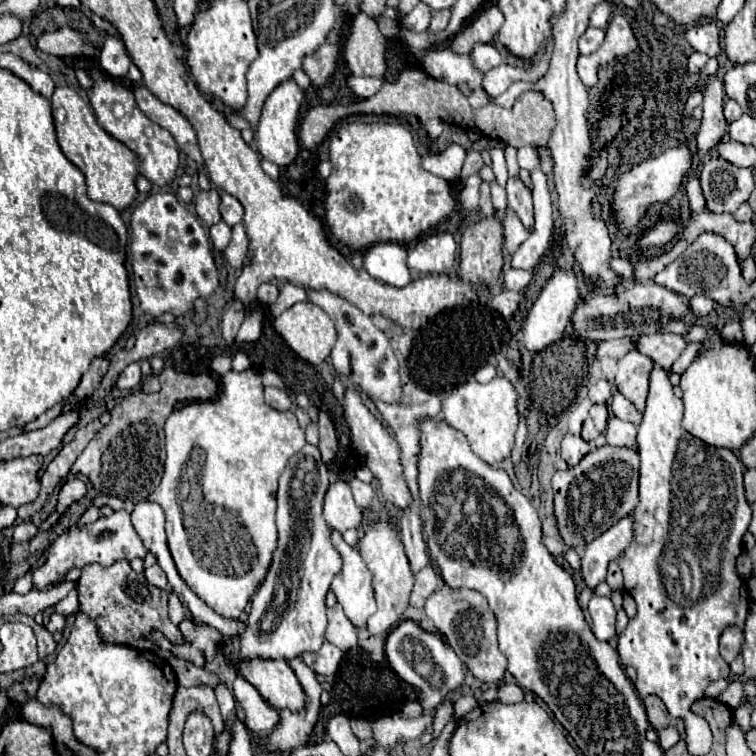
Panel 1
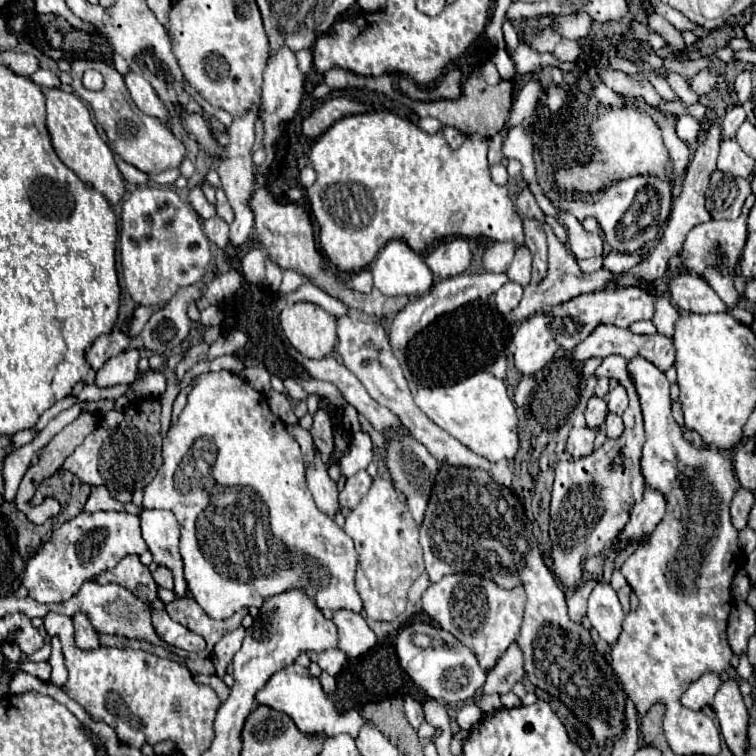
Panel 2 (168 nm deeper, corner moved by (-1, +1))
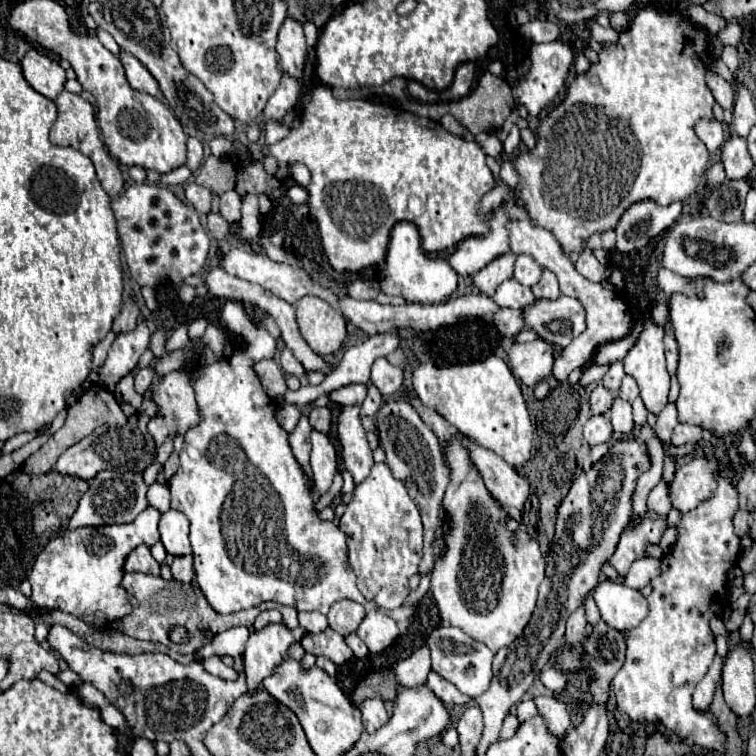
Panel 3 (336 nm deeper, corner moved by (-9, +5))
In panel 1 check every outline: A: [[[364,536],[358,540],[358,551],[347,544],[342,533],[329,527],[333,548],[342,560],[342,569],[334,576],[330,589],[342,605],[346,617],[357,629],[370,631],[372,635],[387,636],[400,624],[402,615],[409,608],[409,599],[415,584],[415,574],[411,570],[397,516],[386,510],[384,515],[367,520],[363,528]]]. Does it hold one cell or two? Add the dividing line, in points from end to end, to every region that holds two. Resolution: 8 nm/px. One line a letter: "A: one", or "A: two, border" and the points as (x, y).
A: two, border (358, 551), (371, 577), (373, 598), (376, 604), (375, 611), (366, 620), (366, 627)

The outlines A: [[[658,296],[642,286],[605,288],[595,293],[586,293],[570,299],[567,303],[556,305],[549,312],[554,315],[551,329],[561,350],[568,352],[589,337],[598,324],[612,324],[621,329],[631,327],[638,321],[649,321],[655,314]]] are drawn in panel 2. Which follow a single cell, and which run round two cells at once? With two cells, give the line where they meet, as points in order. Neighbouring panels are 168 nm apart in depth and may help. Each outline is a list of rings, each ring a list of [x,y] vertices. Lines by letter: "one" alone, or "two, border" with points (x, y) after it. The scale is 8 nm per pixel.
A: one

